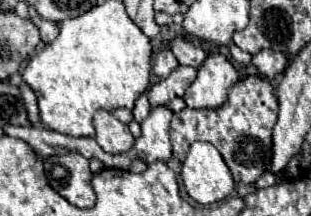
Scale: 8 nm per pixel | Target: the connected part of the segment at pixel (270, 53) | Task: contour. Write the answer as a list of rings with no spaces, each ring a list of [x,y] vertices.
[[[263,49],[257,55],[253,55],[253,65],[267,77],[267,79],[275,79],[277,75],[281,75],[285,71],[289,63],[289,57],[281,51],[273,51],[273,49]]]

